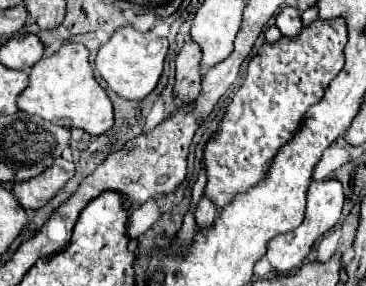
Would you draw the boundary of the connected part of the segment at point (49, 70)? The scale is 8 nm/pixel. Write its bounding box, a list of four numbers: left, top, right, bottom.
[17,43,113,135]

